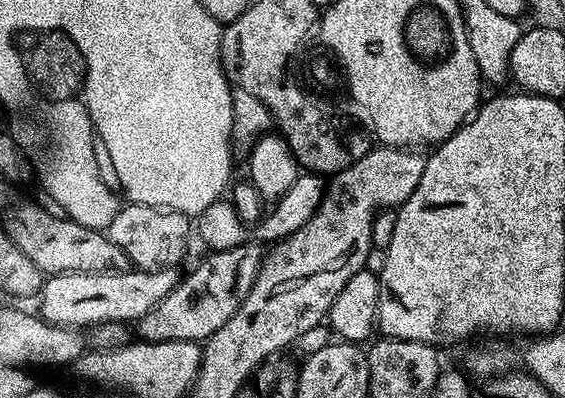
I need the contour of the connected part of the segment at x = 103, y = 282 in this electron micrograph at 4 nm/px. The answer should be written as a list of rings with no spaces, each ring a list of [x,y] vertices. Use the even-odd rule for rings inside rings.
[[[175,268],[156,272],[109,271],[106,273],[58,273],[43,282],[38,313],[50,325],[95,327],[104,322],[135,323],[178,283]]]

